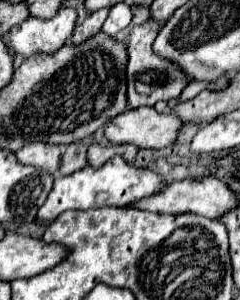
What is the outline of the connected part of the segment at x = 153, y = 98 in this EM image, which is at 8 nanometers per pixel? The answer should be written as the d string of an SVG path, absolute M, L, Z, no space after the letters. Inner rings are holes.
M145 22L141 26L135 26L129 42L127 42L127 52L129 52L129 62L127 62L127 106L129 108L141 108L141 106L155 106L157 102L167 102L173 100L181 94L181 90L189 84L183 80L183 76L169 64L169 60L159 60L159 56L153 56L151 44L153 36L161 30L159 24Z

